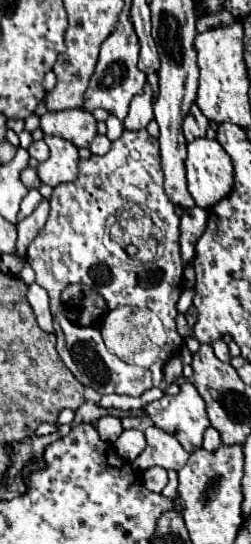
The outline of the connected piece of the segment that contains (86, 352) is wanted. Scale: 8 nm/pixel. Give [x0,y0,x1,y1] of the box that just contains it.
[27,130,185,396]

